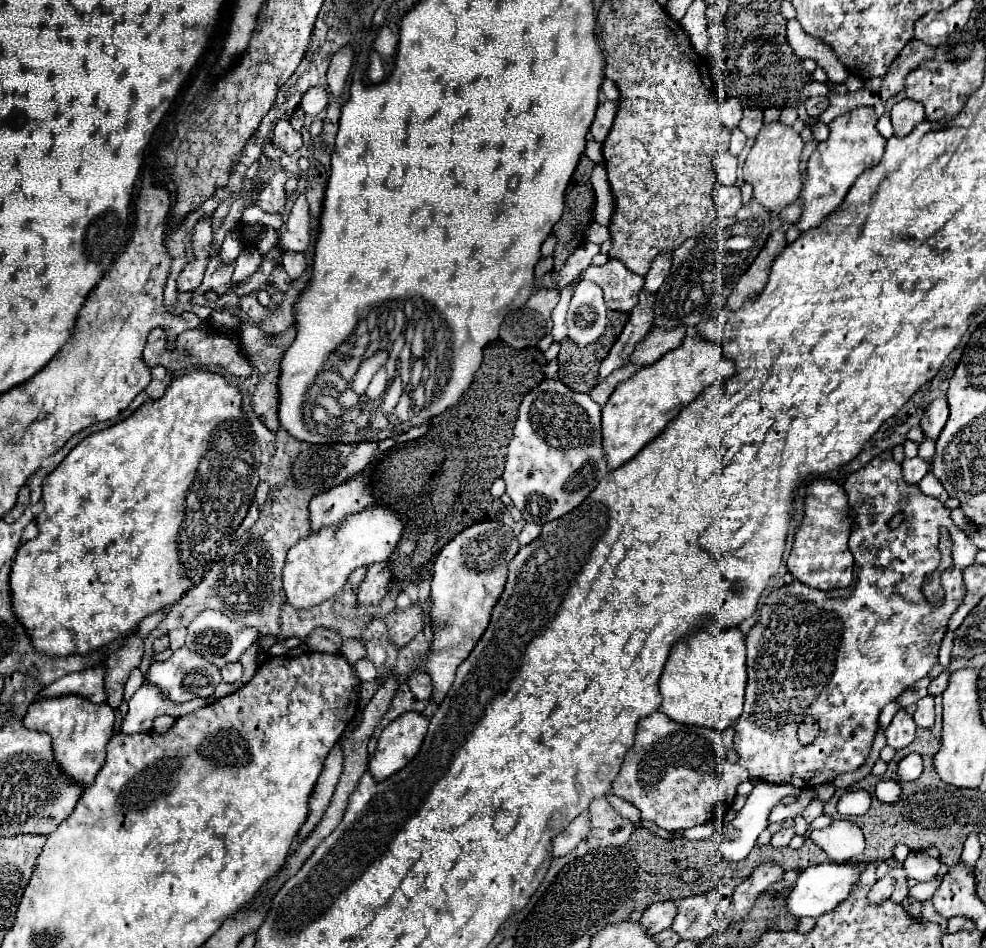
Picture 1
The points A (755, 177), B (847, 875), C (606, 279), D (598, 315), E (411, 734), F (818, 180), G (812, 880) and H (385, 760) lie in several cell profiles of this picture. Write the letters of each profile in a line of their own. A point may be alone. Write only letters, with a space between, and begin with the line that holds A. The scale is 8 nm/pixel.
A
B G
C
D
E H
F

